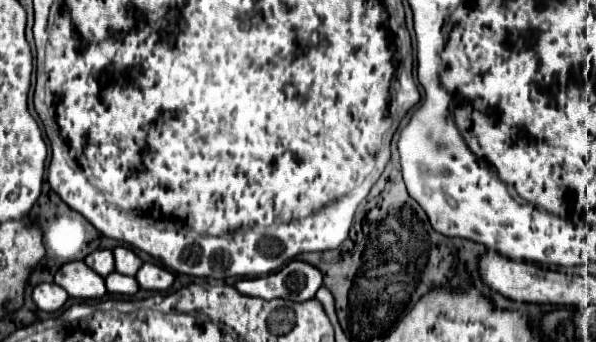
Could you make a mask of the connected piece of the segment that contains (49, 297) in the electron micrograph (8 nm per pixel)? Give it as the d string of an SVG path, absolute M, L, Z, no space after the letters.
M39 284L33 288L33 302L43 312L59 310L67 298L69 296L65 294L65 290L59 288L57 284Z

